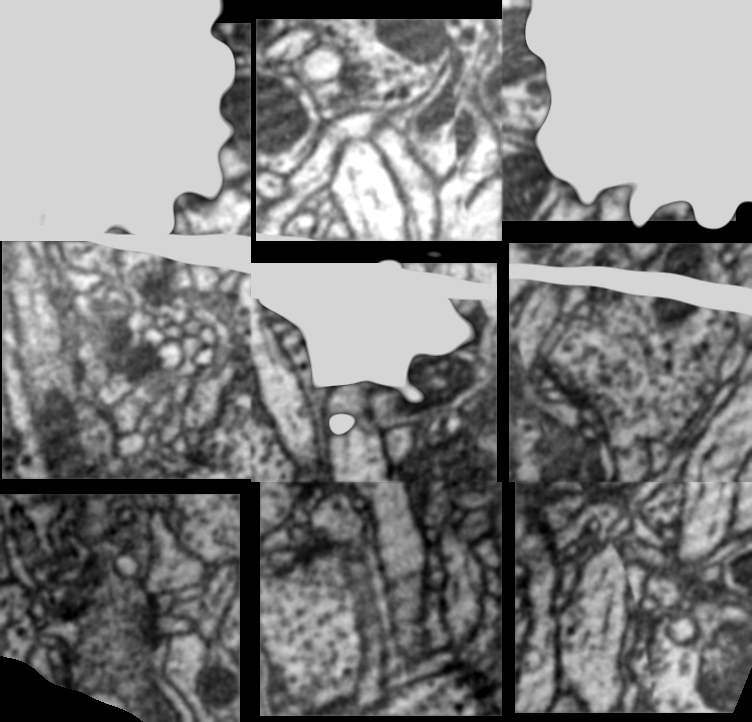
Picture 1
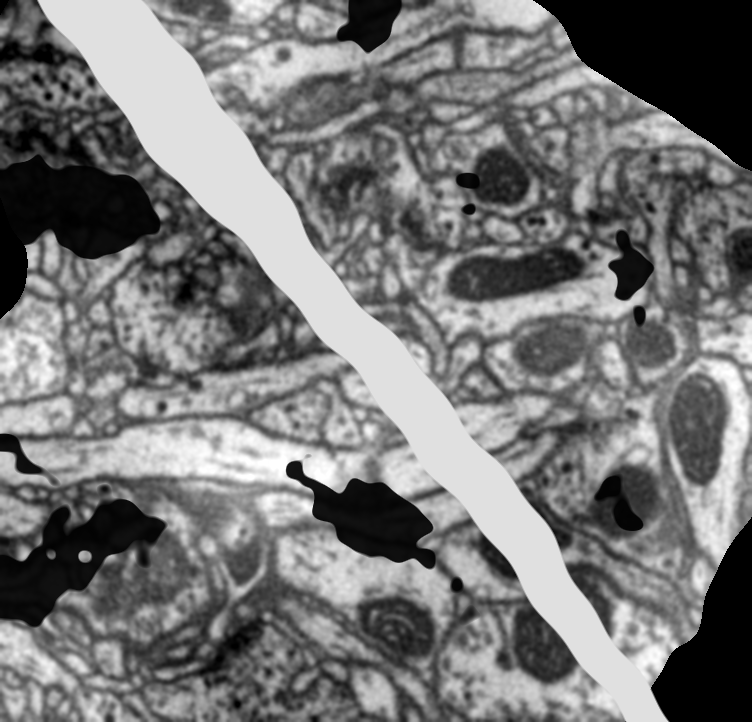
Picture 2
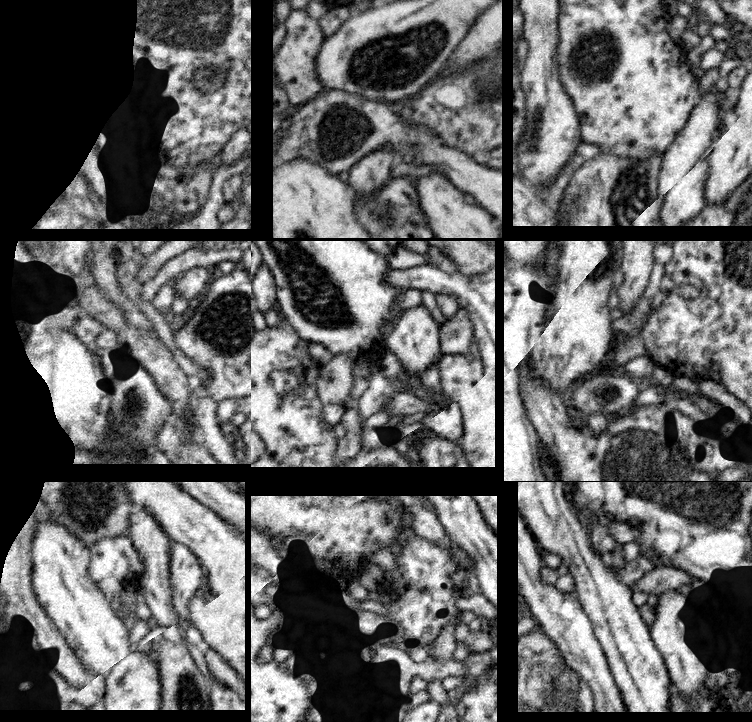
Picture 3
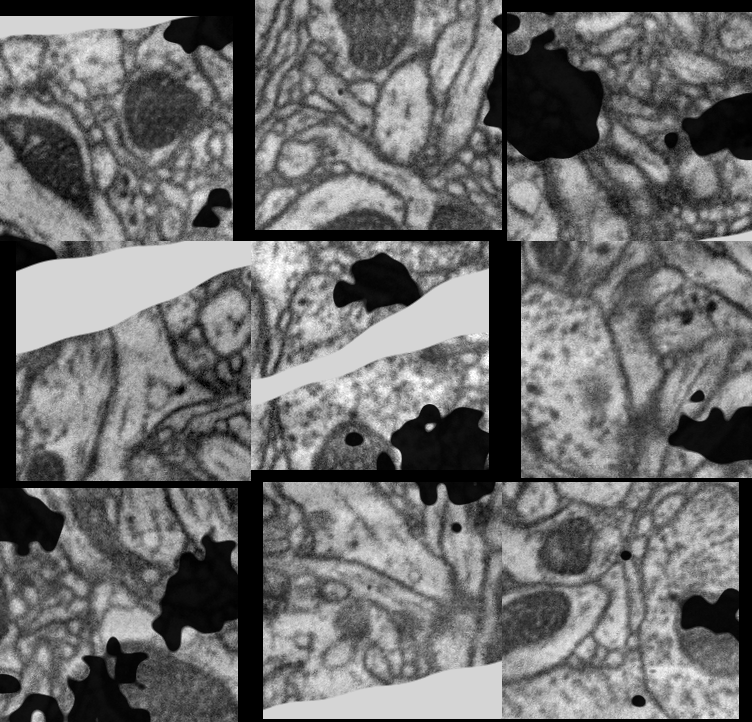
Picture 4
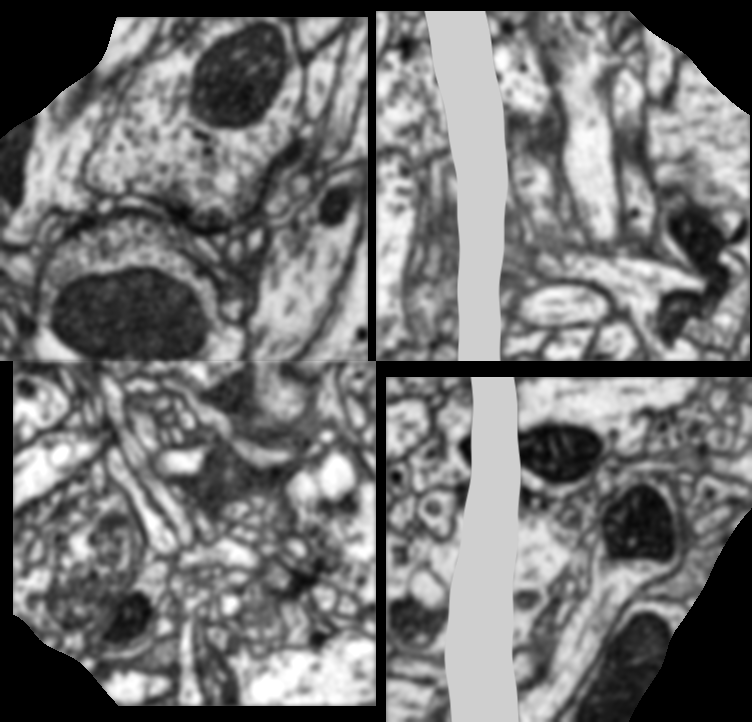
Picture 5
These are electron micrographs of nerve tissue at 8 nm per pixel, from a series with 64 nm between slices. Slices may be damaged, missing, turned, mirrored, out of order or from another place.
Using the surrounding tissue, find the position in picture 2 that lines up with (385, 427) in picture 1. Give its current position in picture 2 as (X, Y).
(203, 482)

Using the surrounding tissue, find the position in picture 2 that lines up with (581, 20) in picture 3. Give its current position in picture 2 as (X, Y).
(615, 624)

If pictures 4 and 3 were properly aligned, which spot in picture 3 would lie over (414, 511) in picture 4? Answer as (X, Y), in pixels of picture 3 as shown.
(202, 593)

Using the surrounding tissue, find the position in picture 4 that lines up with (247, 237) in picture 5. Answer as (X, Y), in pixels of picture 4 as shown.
(473, 376)

